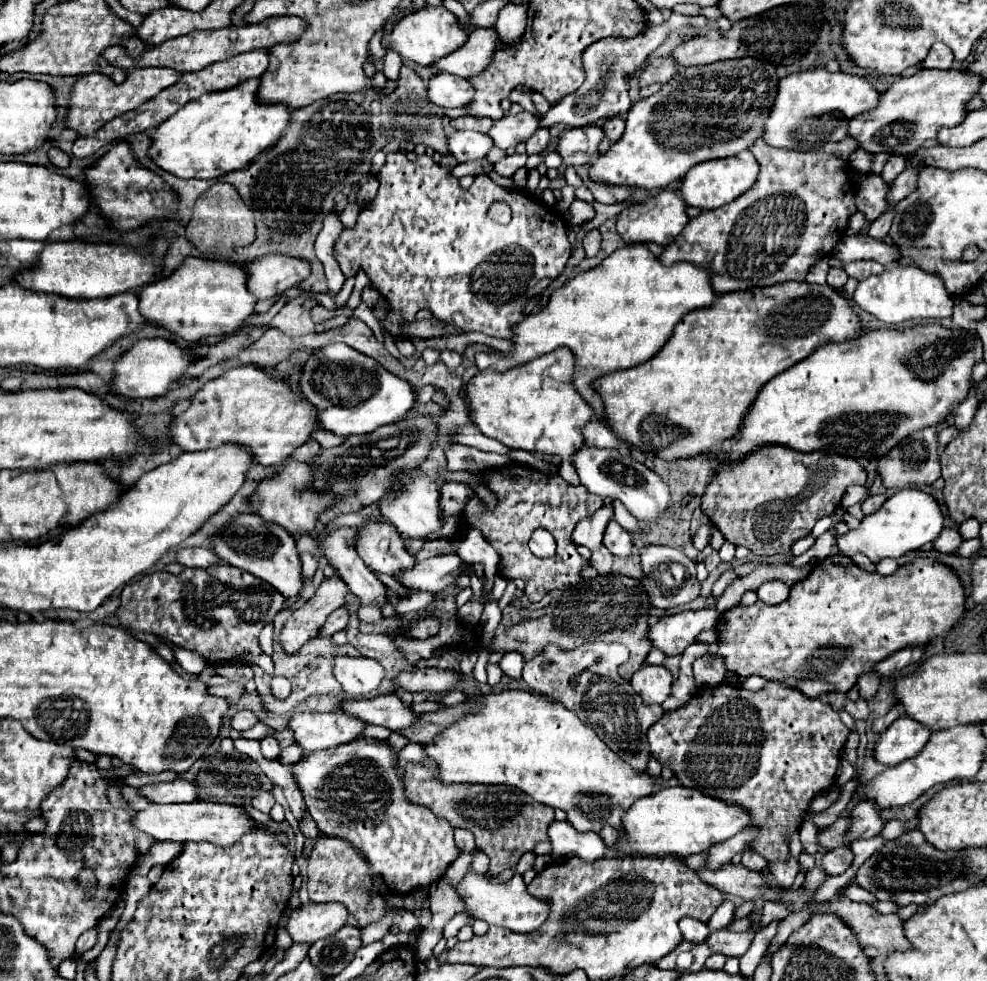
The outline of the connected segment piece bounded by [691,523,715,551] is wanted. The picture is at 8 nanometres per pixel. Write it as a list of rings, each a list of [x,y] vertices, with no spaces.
[[[703,523],[703,525],[699,525],[699,529],[695,531],[695,535],[691,537],[691,541],[693,541],[693,547],[695,549],[699,549],[699,551],[703,551],[707,545],[709,545],[709,535],[711,535],[711,531],[713,531],[715,527],[713,527],[713,523]]]

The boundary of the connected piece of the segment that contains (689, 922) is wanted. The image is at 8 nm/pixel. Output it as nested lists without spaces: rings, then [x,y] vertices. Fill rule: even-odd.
[[[683,917],[683,921],[679,923],[679,927],[683,929],[683,937],[687,941],[695,941],[695,943],[701,943],[703,939],[709,937],[711,929],[707,927],[707,923],[703,921],[695,921],[693,917]]]

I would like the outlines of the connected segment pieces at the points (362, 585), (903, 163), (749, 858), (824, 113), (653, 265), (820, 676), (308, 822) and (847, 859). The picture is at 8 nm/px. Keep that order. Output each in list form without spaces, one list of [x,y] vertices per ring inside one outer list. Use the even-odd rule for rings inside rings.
[[[345,527],[345,529],[337,529],[335,533],[327,535],[323,539],[323,545],[321,545],[321,553],[327,557],[327,561],[335,567],[335,571],[341,575],[341,579],[349,585],[351,593],[357,597],[357,601],[361,605],[371,605],[371,607],[385,607],[389,603],[389,589],[385,583],[381,583],[375,573],[363,563],[363,559],[359,557],[357,553],[357,535],[359,535],[359,529],[357,527]]]
[[[891,155],[889,157],[889,161],[887,161],[887,165],[883,167],[883,173],[881,173],[881,177],[887,181],[887,183],[893,183],[893,179],[907,167],[907,157],[903,157],[903,155]]]
[[[745,849],[741,855],[743,855],[743,861],[741,861],[741,863],[743,863],[747,869],[761,871],[761,869],[767,865],[767,861],[765,861],[759,853],[755,853],[753,849]]]
[[[827,69],[797,71],[779,79],[779,97],[775,109],[767,119],[763,139],[775,147],[787,149],[819,149],[825,143],[841,141],[847,137],[847,125],[853,117],[879,105],[881,93],[863,77],[849,75],[843,71],[831,73]]]
[[[645,243],[625,245],[613,251],[599,267],[579,273],[561,289],[553,291],[545,309],[519,323],[515,327],[515,349],[511,353],[505,357],[477,353],[477,369],[507,371],[513,365],[541,357],[541,353],[569,347],[577,357],[575,387],[579,387],[579,393],[599,417],[603,399],[593,389],[597,377],[649,361],[665,347],[675,325],[687,313],[711,307],[717,297],[707,269],[687,261],[665,267]]]
[[[839,553],[839,555],[833,555],[833,557],[827,557],[827,559],[819,561],[815,565],[815,569],[809,573],[807,579],[801,579],[791,587],[789,599],[783,601],[781,605],[769,607],[769,605],[763,605],[761,601],[757,601],[751,607],[733,607],[727,613],[723,613],[721,619],[719,619],[719,627],[717,627],[719,629],[719,641],[721,641],[717,655],[725,657],[725,667],[729,671],[737,673],[739,677],[761,675],[761,677],[765,677],[769,681],[779,681],[779,683],[785,683],[785,685],[789,685],[793,689],[799,689],[807,697],[819,697],[821,693],[829,693],[829,691],[847,693],[857,683],[859,675],[873,671],[875,663],[887,659],[889,655],[893,655],[893,653],[897,653],[897,651],[901,651],[905,647],[925,647],[935,637],[947,637],[951,633],[951,629],[955,627],[955,623],[959,623],[963,617],[965,617],[965,587],[963,587],[959,575],[955,573],[955,569],[951,569],[949,565],[943,565],[937,559],[927,559],[927,557],[921,559],[921,557],[917,557],[911,563],[899,565],[899,569],[893,575],[879,575],[879,573],[867,573],[865,569],[855,565],[849,557]]]
[[[305,813],[303,819],[299,819],[299,829],[305,837],[317,837],[319,835],[319,829],[317,829],[315,821],[309,817],[309,813]]]
[[[839,847],[839,849],[831,849],[821,857],[821,867],[823,871],[827,871],[829,875],[839,875],[843,873],[853,861],[853,853],[849,847]]]

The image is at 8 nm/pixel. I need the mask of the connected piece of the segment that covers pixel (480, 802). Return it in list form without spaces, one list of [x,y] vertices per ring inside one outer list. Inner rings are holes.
[[[409,743],[399,751],[399,777],[407,781],[407,797],[419,801],[419,805],[431,807],[439,817],[447,817],[453,827],[473,831],[477,847],[491,859],[489,871],[493,875],[515,867],[523,853],[533,851],[537,843],[549,841],[547,829],[555,821],[553,807],[535,803],[533,797],[511,785],[445,785],[439,781],[435,761],[431,761],[425,751],[423,743]]]

